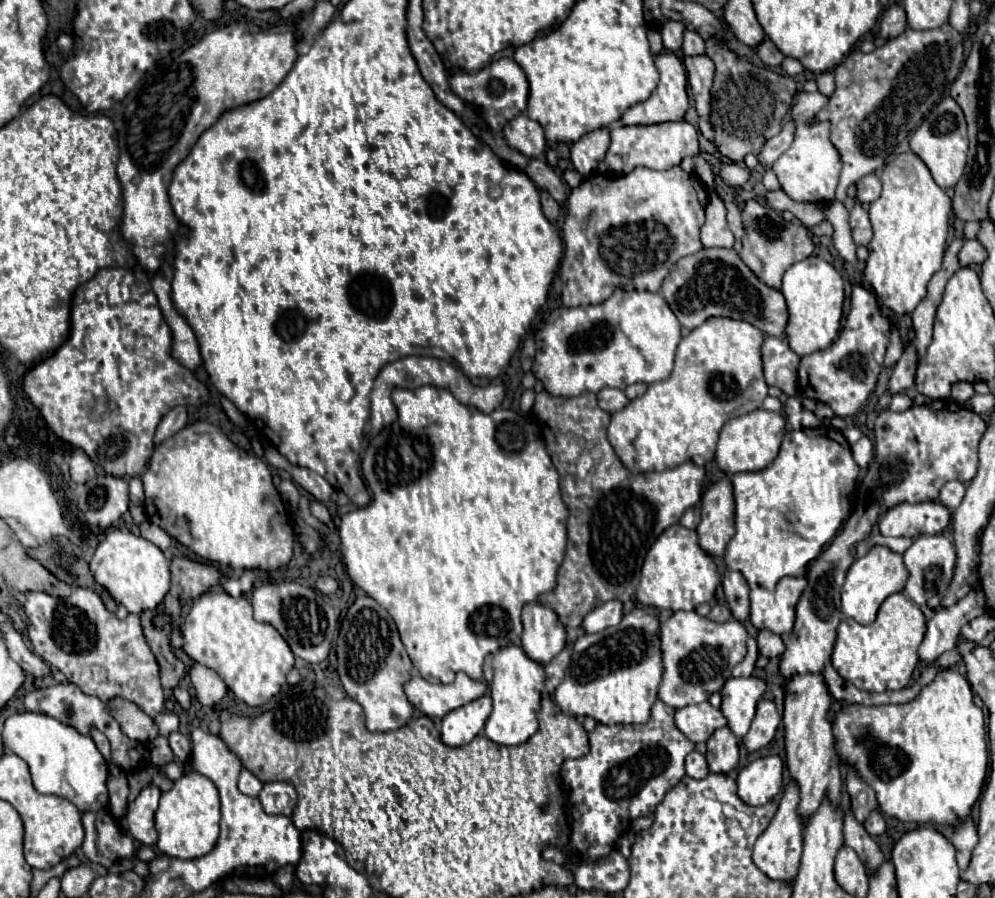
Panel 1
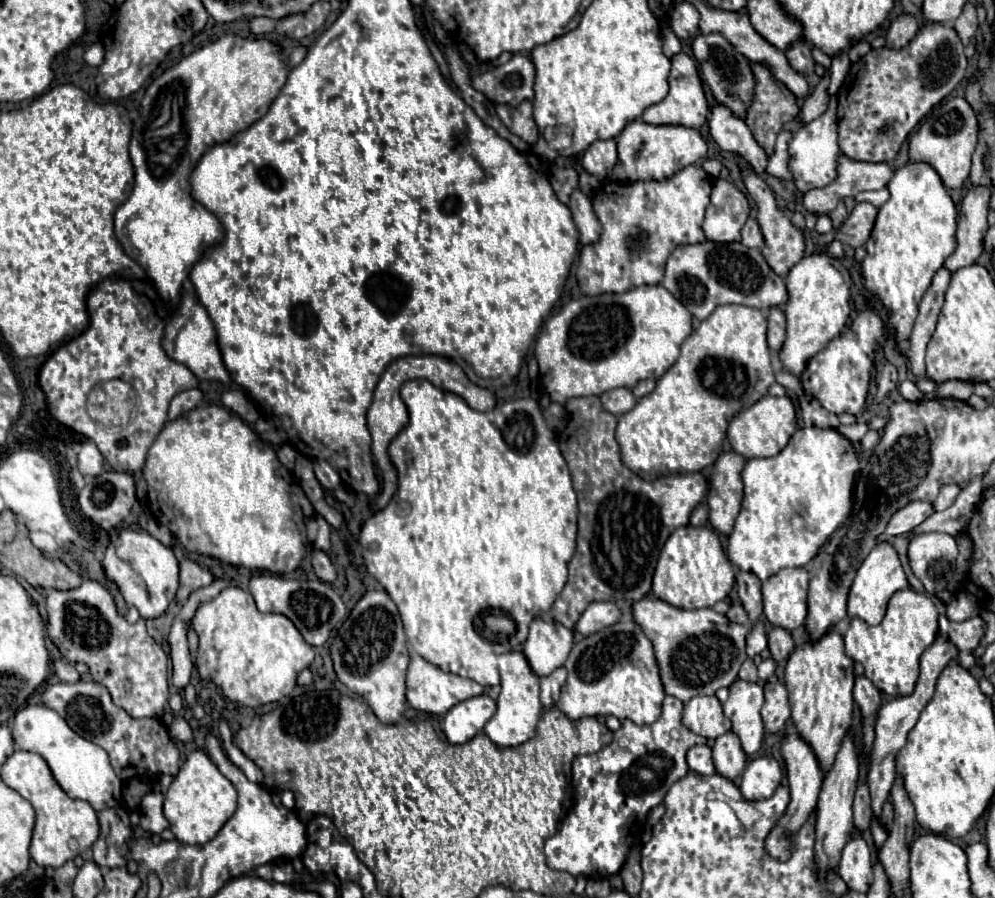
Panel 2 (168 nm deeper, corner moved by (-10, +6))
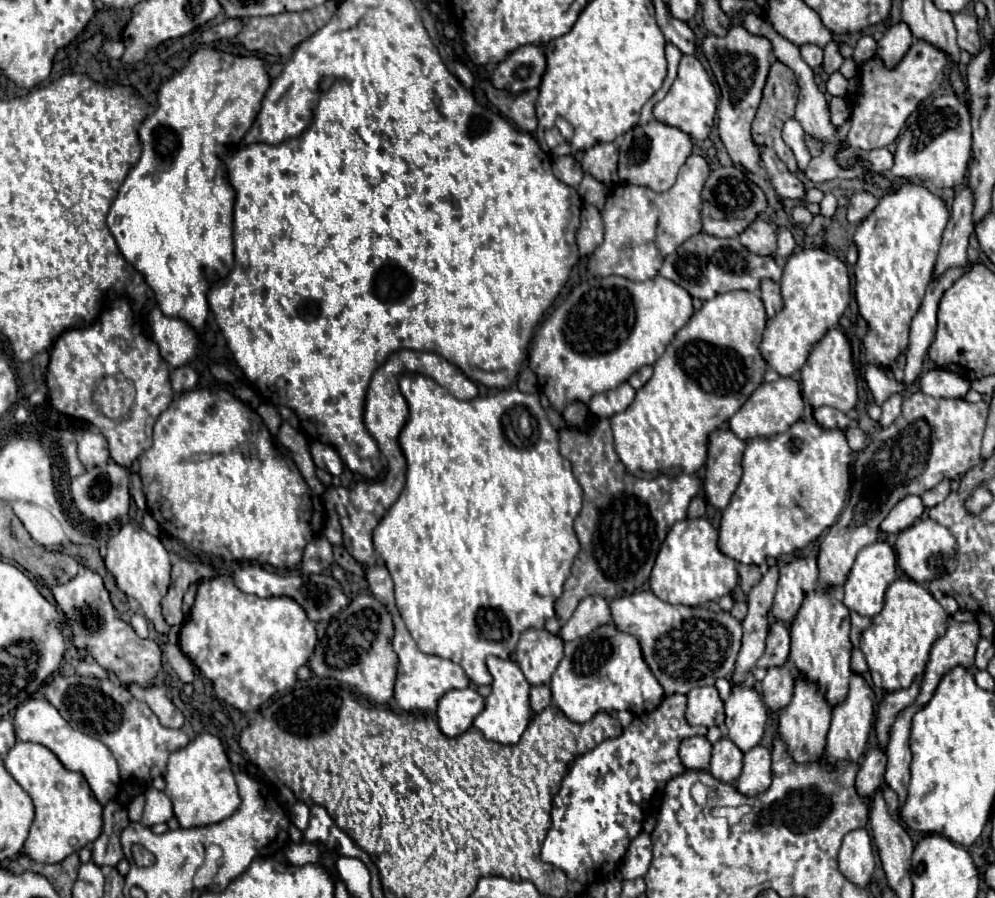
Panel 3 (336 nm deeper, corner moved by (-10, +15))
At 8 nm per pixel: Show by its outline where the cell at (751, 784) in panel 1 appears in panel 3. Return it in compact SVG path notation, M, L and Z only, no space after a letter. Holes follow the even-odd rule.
M756 746L744 754L744 768L740 778L736 780L736 788L744 796L756 796L764 792L772 782L770 770L770 750L764 746Z

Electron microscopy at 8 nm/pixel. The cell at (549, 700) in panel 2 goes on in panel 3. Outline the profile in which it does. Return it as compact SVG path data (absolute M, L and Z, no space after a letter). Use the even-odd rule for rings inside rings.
M532 686L530 690L530 708L532 712L542 712L552 702L552 694L548 686Z

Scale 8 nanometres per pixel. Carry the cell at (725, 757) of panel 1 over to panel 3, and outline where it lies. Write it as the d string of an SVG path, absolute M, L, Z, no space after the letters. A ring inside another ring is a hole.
M720 738L712 746L712 760L708 772L716 778L722 780L724 784L734 784L734 780L742 772L742 752L730 738Z

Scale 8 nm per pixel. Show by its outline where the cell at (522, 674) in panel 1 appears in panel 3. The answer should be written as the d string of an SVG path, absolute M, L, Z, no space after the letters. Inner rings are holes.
M488 656L486 666L494 678L492 692L486 698L484 710L474 718L474 726L484 734L486 740L492 740L492 742L498 742L504 746L512 746L520 740L520 736L524 734L524 730L532 718L530 700L528 700L530 684L526 682L522 670L518 668L518 664L514 660L502 660L496 656Z

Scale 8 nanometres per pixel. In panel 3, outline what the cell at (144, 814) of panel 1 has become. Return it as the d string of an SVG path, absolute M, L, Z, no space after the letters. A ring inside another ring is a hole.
M150 786L146 790L146 808L144 808L144 816L142 816L142 826L150 828L154 824L168 822L172 816L174 816L174 812L172 812L170 798L164 792Z

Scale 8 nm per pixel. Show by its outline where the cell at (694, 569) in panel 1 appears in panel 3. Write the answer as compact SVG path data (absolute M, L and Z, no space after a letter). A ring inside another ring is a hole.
M706 518L676 522L656 556L650 574L652 592L664 602L684 606L700 606L712 600L718 602L722 596L730 594L738 584L736 562L718 550L716 540L718 532Z

